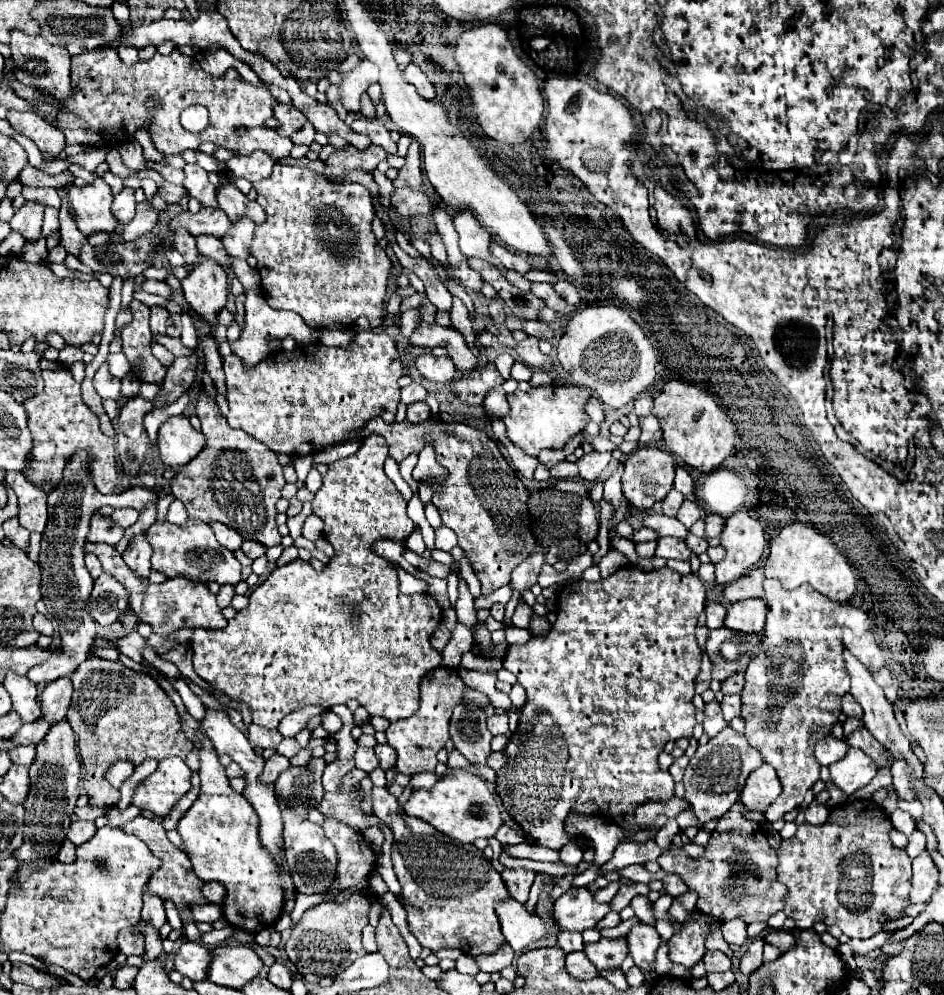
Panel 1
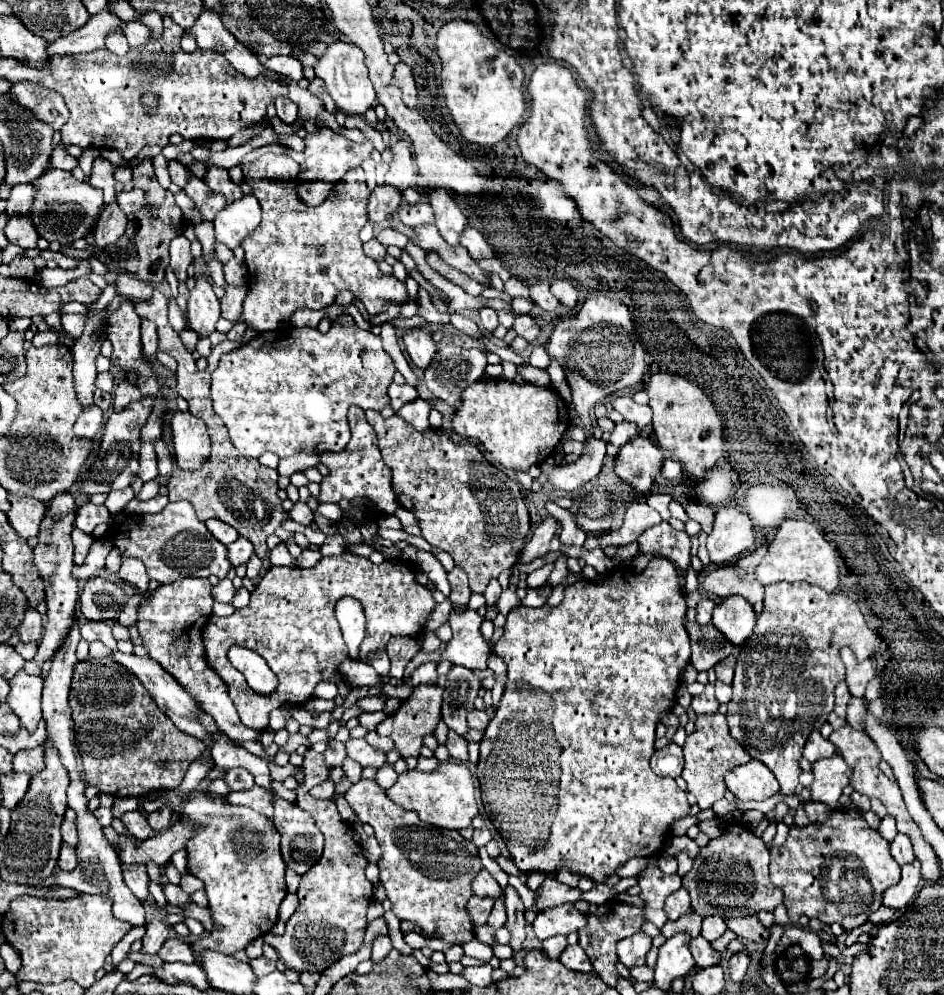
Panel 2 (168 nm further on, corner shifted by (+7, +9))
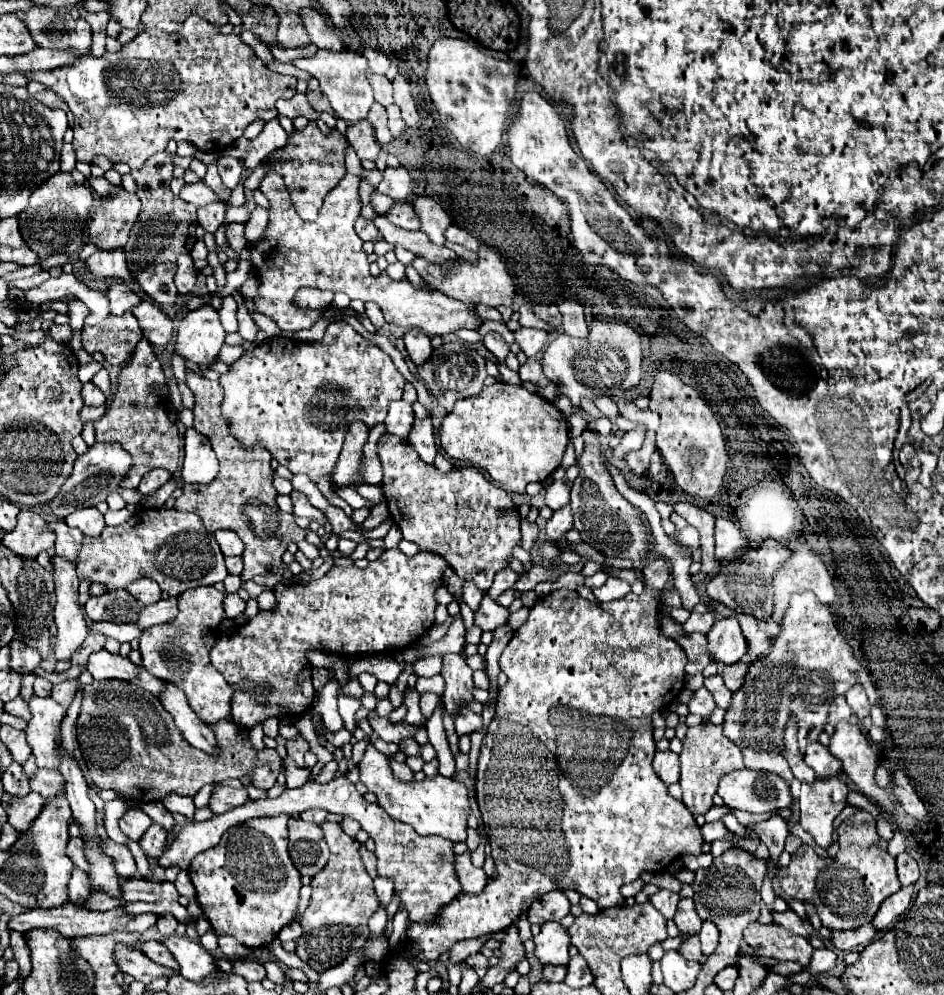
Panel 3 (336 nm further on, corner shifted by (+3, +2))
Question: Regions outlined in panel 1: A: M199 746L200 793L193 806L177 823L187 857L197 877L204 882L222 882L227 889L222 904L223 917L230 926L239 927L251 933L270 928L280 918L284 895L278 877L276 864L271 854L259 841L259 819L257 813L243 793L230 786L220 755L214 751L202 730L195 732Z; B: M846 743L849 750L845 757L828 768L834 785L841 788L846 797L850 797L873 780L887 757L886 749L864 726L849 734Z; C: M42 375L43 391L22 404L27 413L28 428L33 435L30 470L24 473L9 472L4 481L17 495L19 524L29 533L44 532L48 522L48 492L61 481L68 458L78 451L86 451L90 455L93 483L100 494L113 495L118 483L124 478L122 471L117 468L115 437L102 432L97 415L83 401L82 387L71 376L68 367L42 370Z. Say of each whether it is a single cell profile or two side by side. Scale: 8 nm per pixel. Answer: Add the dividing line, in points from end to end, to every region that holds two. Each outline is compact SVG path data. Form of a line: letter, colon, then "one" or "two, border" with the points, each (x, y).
A: one
B: two, border (849, 747), (853, 746), (864, 751), (878, 768)
C: two, border (23, 474), (35, 484), (47, 493)

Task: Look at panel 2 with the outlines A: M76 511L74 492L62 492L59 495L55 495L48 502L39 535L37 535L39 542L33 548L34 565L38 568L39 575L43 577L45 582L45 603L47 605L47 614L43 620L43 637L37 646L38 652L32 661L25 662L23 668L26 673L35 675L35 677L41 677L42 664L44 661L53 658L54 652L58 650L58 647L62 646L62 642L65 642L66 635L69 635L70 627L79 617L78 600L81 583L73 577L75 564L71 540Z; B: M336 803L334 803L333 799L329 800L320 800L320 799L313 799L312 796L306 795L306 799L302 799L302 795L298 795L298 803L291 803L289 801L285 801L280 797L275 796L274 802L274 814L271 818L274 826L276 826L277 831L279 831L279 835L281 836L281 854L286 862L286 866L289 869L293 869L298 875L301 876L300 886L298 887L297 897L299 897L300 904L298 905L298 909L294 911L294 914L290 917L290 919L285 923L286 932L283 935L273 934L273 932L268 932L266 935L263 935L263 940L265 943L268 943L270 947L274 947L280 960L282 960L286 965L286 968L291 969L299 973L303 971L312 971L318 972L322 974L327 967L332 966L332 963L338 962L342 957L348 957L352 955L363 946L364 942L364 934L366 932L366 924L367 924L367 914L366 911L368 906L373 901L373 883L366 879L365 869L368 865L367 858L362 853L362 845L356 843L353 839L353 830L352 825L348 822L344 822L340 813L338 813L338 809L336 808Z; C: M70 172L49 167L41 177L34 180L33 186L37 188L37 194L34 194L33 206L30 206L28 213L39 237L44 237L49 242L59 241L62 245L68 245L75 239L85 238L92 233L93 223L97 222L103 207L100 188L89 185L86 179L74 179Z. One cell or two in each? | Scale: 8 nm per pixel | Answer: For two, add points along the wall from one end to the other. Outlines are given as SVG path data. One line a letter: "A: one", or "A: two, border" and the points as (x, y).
A: one
B: two, border (295, 804), (313, 819), (315, 826), (323, 836), (322, 852), (319, 858), (300, 875)
C: one

